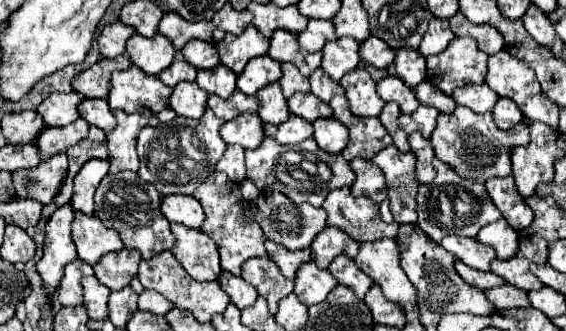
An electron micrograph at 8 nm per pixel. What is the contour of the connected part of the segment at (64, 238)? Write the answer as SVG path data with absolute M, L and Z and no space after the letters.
M70 204L60 206L46 224L46 240L44 240L44 256L36 264L38 274L44 280L44 290L48 298L52 298L60 286L64 276L64 266L76 260L76 248L70 238L70 222L74 210Z

